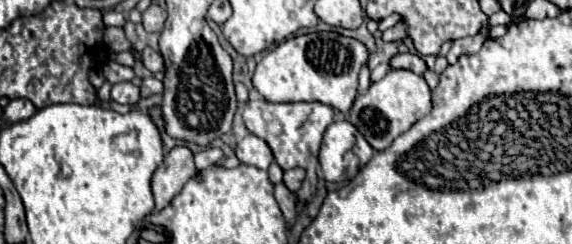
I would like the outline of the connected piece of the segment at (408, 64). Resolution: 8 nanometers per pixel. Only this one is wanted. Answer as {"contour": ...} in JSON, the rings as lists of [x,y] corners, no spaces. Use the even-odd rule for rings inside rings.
{"contour":[[[399,53],[391,59],[391,67],[393,69],[409,69],[417,75],[423,75],[427,71],[427,65],[425,65],[425,59],[419,57],[419,55],[413,55],[413,53]]]}

